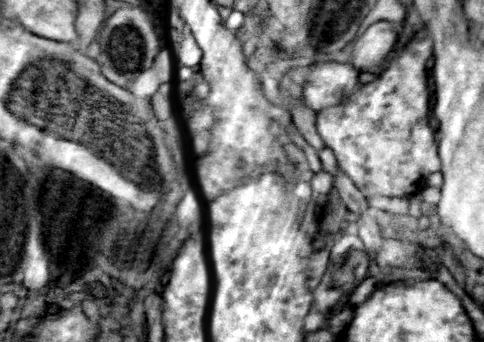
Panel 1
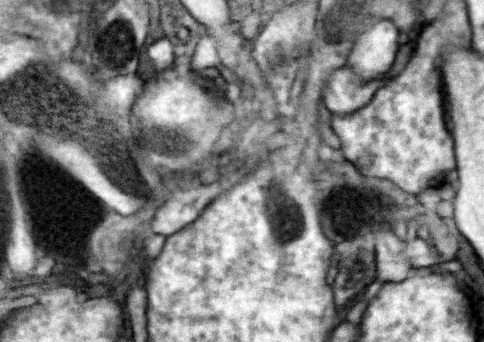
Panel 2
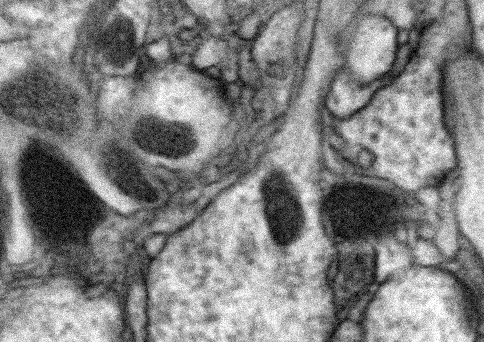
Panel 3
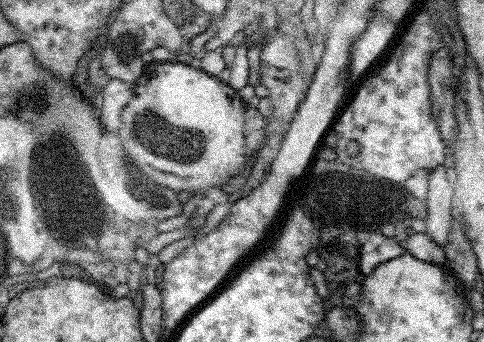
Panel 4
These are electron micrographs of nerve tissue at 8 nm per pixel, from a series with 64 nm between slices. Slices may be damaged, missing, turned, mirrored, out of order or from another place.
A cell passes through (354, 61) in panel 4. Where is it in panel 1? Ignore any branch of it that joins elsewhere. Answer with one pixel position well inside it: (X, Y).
(378, 42)

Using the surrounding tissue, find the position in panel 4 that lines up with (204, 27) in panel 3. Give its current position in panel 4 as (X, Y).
(213, 33)

